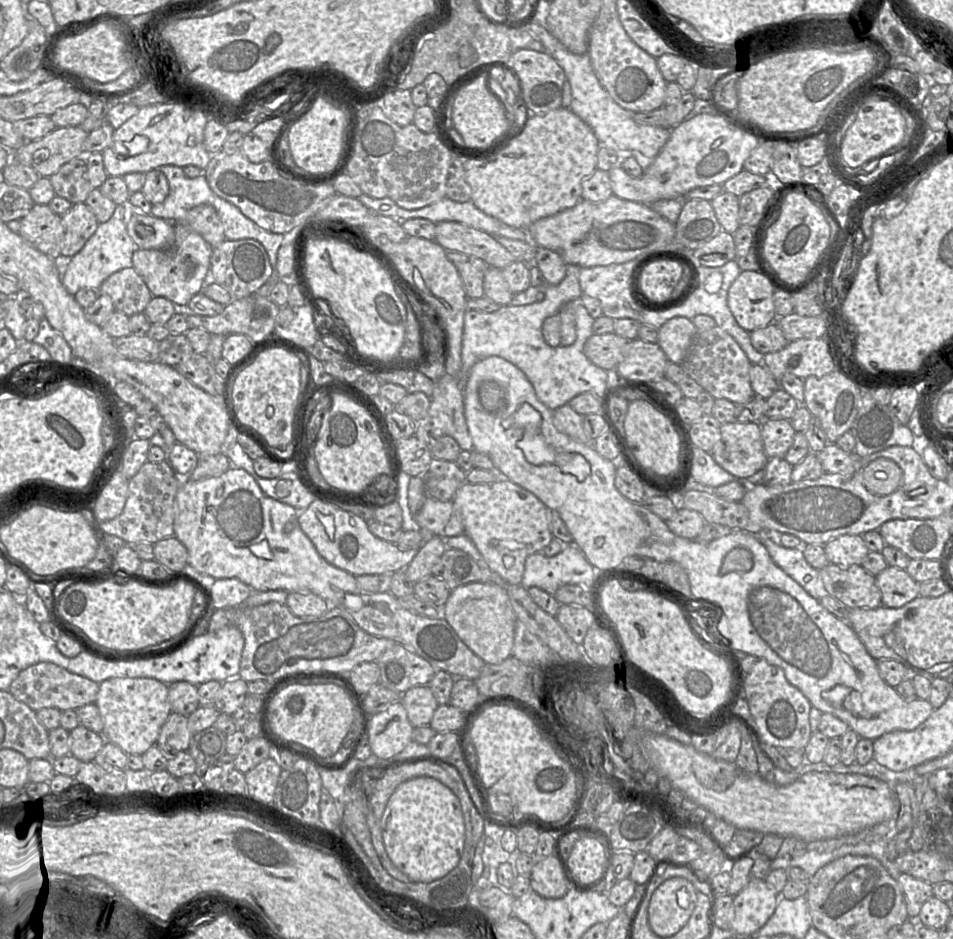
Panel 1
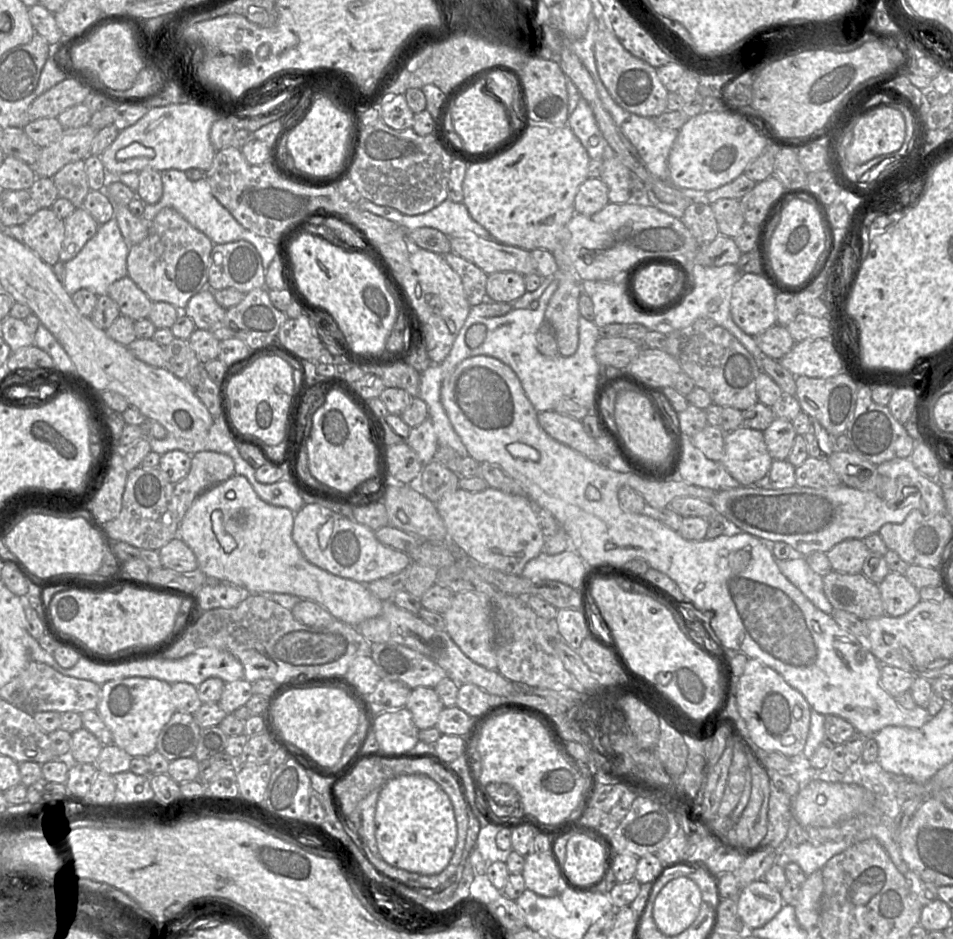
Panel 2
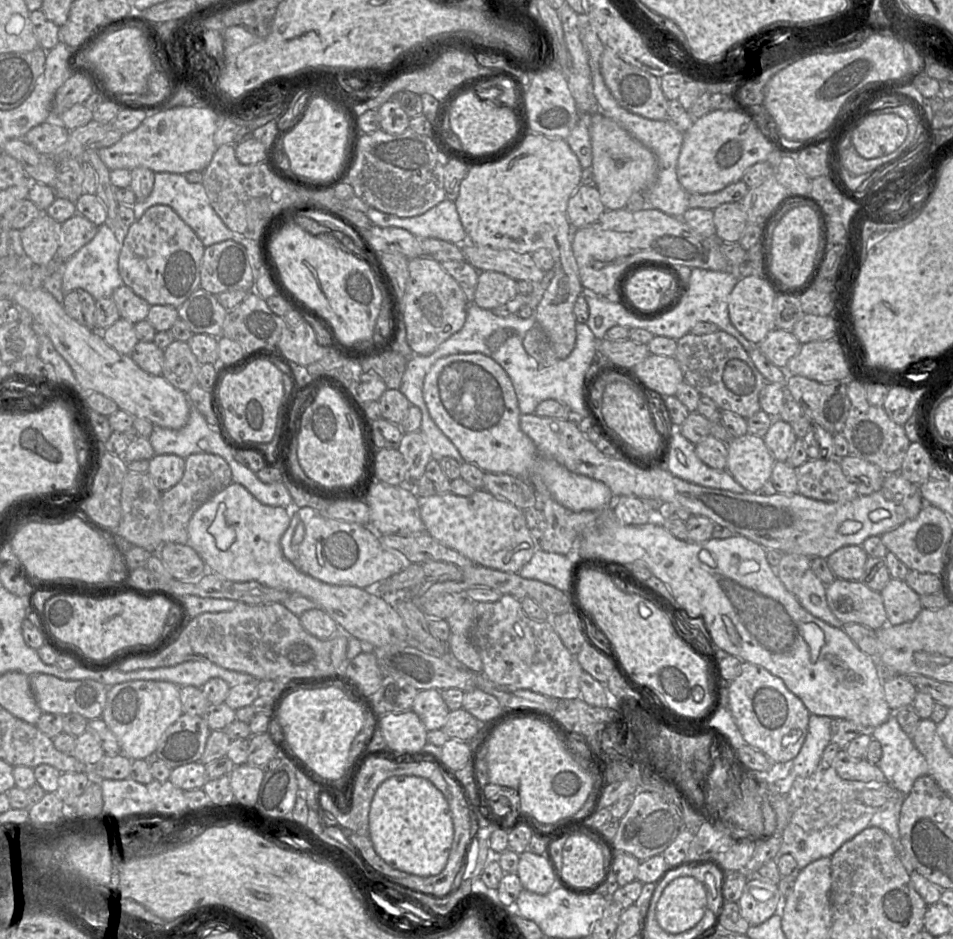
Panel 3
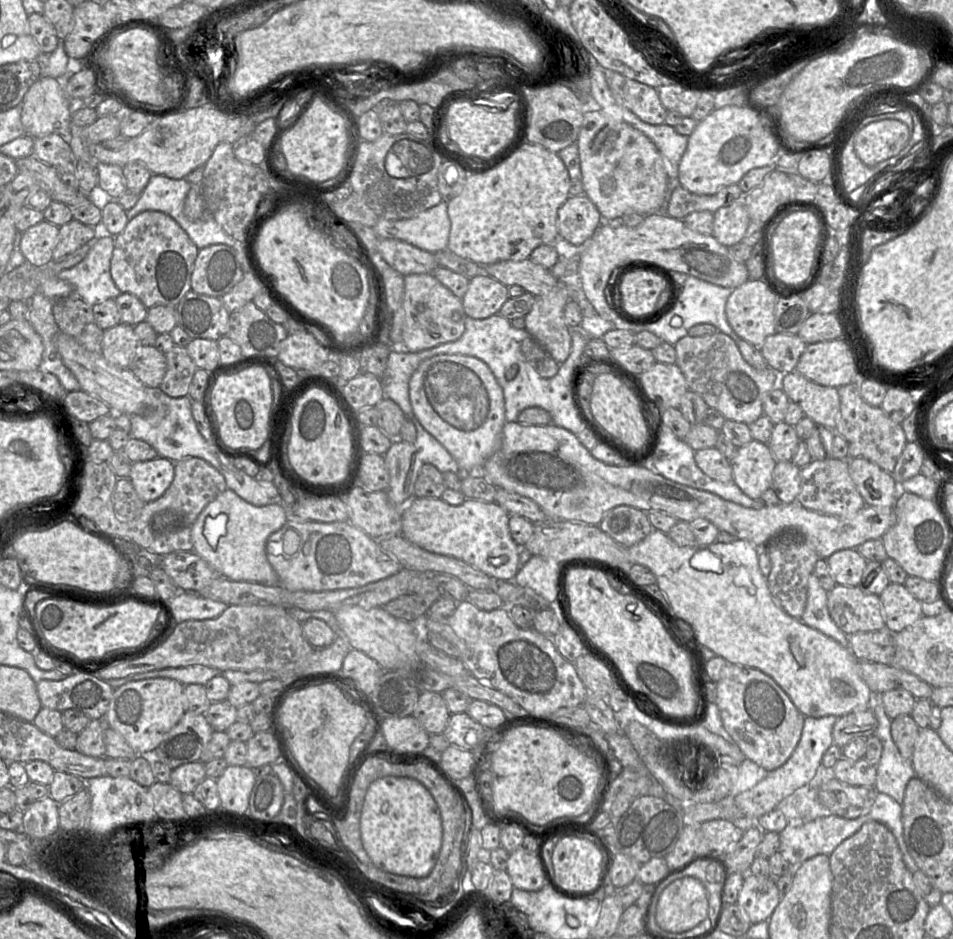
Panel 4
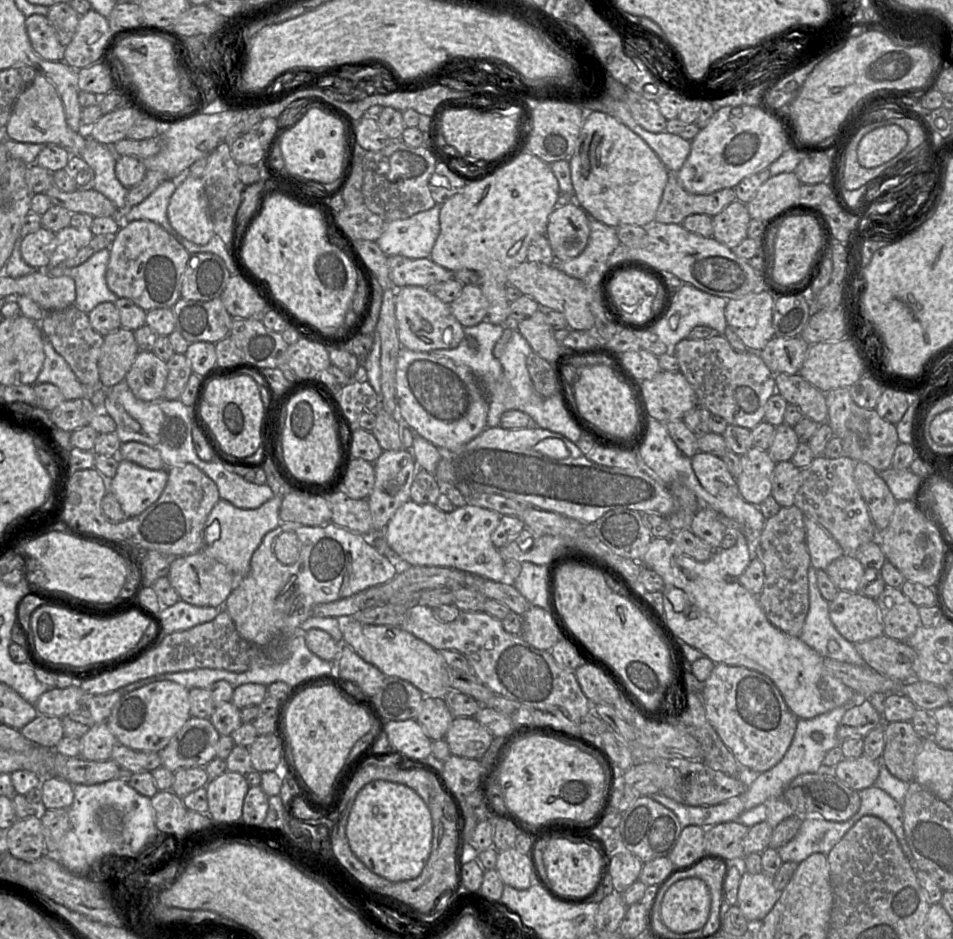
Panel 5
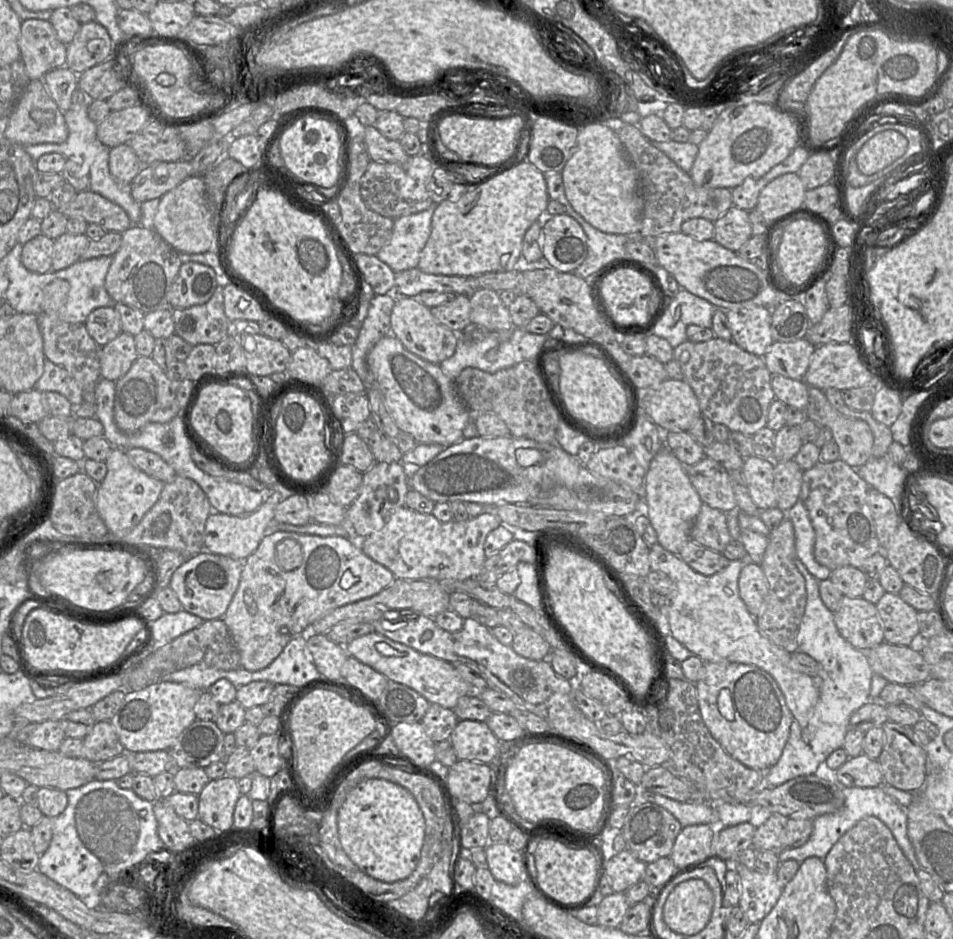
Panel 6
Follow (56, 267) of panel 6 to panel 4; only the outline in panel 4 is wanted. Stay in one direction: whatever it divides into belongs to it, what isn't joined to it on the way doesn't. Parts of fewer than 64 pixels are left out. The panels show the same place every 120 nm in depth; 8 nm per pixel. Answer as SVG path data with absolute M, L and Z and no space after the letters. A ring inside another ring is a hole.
M75 219L59 227L58 244L53 252L53 261L59 261L73 253L88 241L95 241L101 233L100 227L91 227Z

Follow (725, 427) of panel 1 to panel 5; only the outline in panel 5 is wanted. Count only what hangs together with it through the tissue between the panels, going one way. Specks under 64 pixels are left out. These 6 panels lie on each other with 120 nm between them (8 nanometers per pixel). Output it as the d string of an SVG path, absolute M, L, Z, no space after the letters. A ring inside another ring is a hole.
M751 447L740 456L741 472L736 483L739 495L748 503L760 505L772 490L772 474L776 462L769 452Z

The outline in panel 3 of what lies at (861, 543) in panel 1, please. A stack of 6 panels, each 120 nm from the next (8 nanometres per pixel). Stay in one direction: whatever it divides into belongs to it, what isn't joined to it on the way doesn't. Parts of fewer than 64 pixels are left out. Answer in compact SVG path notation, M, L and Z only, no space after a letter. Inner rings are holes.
M846 545L830 554L826 560L835 578L859 580L867 558L861 545Z

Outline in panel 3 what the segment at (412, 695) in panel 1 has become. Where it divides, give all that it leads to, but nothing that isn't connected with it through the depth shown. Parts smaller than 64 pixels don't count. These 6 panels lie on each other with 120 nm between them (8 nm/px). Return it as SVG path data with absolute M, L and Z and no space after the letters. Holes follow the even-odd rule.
M437 689L418 691L411 710L417 714L427 731L442 729L450 712Z

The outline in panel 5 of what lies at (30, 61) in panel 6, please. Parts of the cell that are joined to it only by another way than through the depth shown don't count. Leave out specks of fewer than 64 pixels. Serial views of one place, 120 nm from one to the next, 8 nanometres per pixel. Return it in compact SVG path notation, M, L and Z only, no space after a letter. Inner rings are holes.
M32 14L26 18L25 26L31 45L37 54L50 61L63 60L65 47L60 43L47 16Z

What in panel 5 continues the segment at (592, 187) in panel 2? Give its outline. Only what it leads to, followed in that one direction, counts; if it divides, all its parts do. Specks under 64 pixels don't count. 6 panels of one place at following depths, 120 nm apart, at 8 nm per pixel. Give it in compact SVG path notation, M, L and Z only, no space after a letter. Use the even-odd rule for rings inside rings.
M568 203L555 208L550 214L546 237L556 262L579 256L586 248L590 236L588 214L578 205Z

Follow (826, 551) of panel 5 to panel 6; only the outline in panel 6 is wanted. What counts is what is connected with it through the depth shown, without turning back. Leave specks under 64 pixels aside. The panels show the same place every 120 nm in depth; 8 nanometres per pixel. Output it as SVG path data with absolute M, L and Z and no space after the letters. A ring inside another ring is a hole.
M799 499L787 512L795 534L797 558L818 581L830 578L831 570L819 564L814 557L815 531L803 502Z

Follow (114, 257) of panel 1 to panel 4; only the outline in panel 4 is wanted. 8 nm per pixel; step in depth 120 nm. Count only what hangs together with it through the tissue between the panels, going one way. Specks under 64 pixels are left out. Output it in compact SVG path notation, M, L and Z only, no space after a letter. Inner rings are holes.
M101 233L81 262L57 275L71 284L74 294L90 306L116 299L122 293L110 273L114 237Z

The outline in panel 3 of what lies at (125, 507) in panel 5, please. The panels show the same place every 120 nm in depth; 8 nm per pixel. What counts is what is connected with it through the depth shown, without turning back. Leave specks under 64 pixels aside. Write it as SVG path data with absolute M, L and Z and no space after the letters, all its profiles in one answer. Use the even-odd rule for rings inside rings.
M174 454L154 455L149 460L148 475L154 485L164 492L183 477L185 459Z

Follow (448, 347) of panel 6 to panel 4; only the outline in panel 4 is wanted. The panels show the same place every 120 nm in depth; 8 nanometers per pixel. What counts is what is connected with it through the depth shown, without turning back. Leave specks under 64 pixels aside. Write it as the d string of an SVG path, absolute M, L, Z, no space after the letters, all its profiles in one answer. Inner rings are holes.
M432 273L404 276L403 348L420 352L458 340L465 330L466 314L461 299L441 284Z

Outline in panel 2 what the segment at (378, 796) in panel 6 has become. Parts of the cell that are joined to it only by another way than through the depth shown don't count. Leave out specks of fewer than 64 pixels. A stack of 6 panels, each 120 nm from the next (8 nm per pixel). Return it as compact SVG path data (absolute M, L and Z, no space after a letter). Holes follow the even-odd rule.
M400 774L380 790L375 836L379 853L390 866L419 875L437 875L446 869L456 847L457 825L452 802L427 775Z

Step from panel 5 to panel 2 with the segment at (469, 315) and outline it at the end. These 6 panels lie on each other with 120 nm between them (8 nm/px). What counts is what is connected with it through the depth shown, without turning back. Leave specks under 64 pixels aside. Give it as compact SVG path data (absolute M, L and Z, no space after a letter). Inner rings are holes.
M496 272L488 275L486 299L512 303L525 294L524 276L515 272Z

